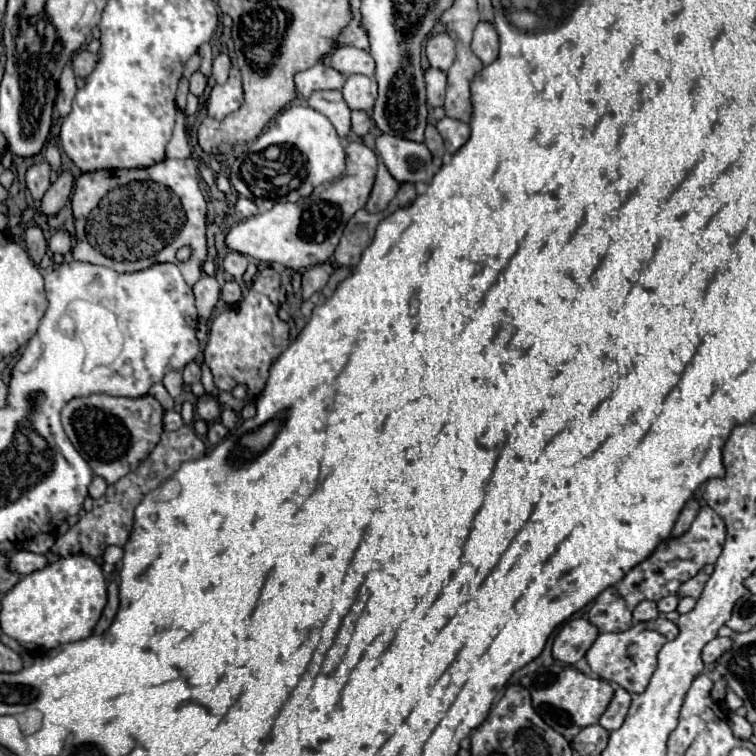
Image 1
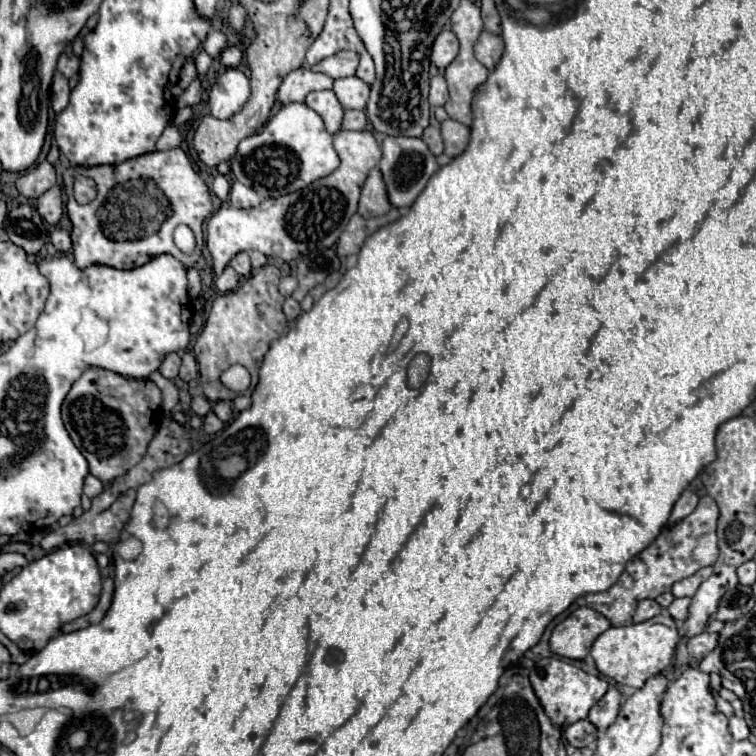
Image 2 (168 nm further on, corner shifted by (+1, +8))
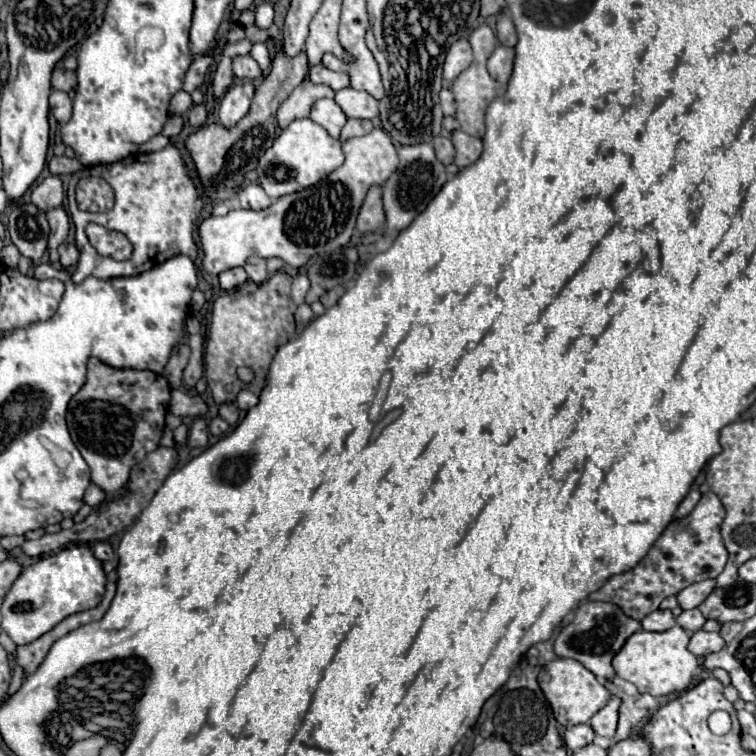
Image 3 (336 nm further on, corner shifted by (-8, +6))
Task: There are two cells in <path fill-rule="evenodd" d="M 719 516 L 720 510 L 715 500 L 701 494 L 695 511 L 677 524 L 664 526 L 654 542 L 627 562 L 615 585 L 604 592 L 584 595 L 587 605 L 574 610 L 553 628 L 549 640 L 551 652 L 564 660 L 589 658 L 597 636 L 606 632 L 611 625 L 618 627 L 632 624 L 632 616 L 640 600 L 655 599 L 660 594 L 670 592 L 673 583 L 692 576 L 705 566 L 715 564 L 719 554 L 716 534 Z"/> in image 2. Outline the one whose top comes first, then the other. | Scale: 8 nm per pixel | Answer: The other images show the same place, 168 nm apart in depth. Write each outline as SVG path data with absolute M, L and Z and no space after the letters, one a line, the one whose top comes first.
M701 494L697 508L677 524L666 525L659 536L625 565L620 580L604 592L584 595L587 607L599 612L614 627L632 624L632 616L640 600L655 599L672 591L673 583L688 578L703 567L715 564L719 548L717 526L720 510L715 500Z
M580 606L551 632L550 650L564 660L589 658L593 642L612 624L596 610Z

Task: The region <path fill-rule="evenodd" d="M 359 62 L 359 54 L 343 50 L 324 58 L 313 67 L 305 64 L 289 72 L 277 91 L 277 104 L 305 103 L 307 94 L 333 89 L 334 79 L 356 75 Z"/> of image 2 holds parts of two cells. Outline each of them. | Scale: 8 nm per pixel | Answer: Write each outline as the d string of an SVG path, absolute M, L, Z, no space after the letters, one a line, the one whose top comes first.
M343 50L333 54L328 58L324 58L318 64L314 64L311 70L327 74L327 77L333 79L344 78L356 75L359 67L360 56L351 50Z
M305 64L285 76L277 91L277 104L305 103L307 94L333 89L333 85L333 78L327 77L327 74L314 72L309 65Z

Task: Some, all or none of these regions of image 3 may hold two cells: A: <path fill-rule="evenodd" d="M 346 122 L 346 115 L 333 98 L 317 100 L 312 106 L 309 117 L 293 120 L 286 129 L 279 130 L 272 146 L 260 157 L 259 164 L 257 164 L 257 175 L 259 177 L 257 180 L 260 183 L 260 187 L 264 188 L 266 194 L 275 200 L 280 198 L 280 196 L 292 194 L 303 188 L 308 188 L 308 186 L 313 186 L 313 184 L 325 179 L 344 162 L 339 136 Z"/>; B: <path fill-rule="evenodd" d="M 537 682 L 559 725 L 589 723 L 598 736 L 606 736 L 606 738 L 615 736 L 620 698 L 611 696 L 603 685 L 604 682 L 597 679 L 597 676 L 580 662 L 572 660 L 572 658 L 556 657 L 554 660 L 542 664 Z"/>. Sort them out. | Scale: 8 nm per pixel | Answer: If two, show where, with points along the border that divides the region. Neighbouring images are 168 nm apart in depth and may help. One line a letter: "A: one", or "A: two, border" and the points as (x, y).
A: two, border (309, 116), (330, 135), (338, 139)
B: two, border (611, 696), (600, 709), (589, 722)

